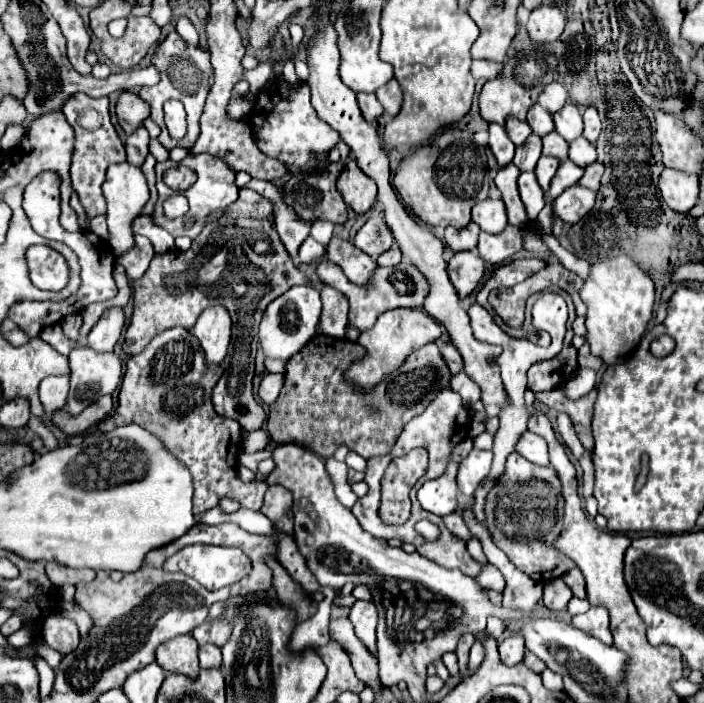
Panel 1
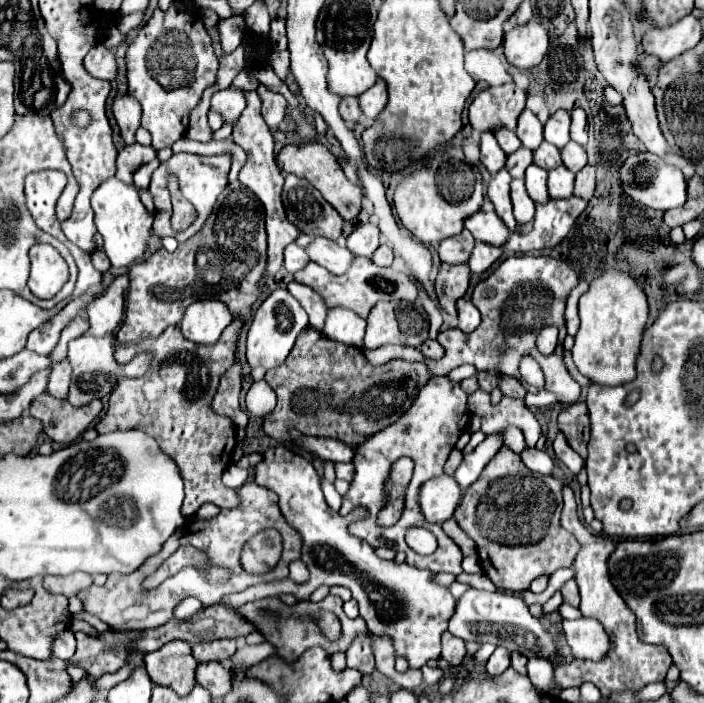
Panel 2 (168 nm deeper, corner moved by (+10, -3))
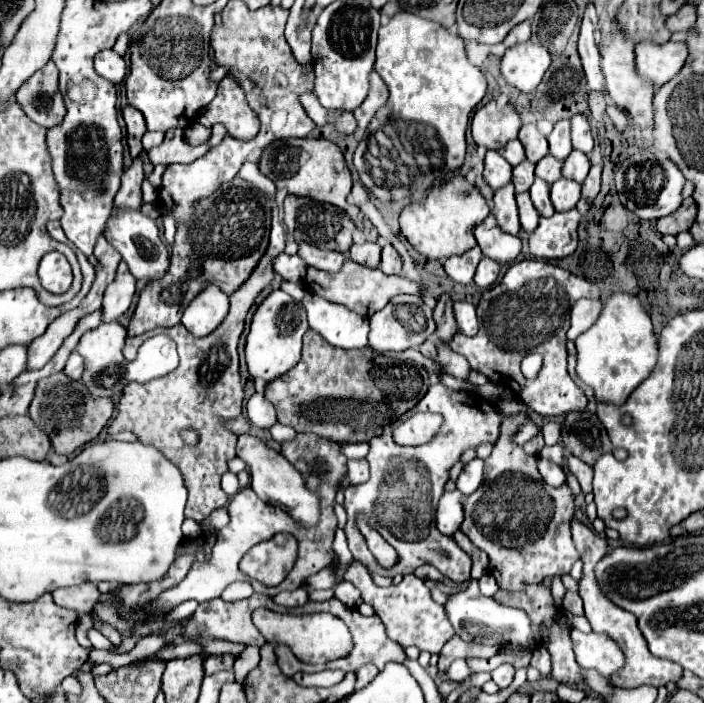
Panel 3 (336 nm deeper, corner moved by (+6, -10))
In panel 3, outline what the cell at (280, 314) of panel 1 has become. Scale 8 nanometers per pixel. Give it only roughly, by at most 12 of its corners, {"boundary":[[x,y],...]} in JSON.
{"boundary":[[282,289],[246,337],[252,377],[274,381],[300,359],[306,311]]}

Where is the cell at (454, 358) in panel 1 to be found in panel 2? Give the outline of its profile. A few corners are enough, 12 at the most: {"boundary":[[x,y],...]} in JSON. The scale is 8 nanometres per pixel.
{"boundary":[[438,340],[422,344],[424,358],[438,360],[444,356],[444,348]]}

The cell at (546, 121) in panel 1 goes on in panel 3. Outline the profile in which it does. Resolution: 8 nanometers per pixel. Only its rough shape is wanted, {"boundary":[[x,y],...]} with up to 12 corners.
{"boundary":[[524,125],[518,139],[526,159],[538,163],[548,155],[548,141],[536,125]]}

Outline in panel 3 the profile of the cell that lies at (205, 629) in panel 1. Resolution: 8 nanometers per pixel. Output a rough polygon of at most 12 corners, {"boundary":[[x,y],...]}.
{"boundary":[[232,655],[204,659],[206,675],[232,669]]}

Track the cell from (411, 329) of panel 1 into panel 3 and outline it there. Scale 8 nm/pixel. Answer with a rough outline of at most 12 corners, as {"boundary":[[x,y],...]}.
{"boundary":[[398,295],[370,317],[380,353],[420,347],[434,335],[420,295]]}

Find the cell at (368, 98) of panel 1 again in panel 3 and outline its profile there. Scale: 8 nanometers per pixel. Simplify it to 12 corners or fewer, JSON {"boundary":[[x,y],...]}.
{"boundary":[[334,111],[336,131],[348,135],[356,129],[356,119],[348,111]]}

